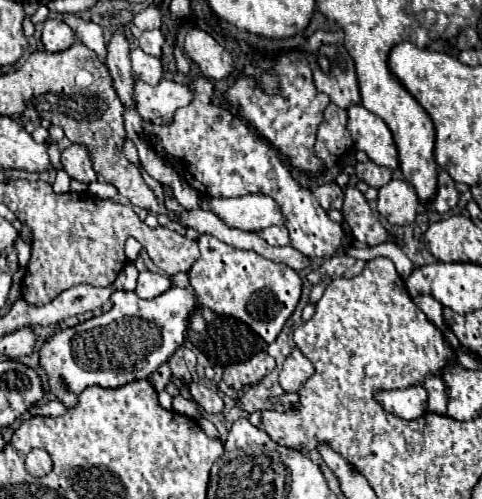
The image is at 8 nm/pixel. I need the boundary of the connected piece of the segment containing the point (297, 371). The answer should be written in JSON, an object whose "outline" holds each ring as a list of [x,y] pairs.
{"outline":[[[292,349],[280,371],[280,387],[284,391],[298,391],[302,383],[312,375],[314,375],[314,365],[298,349]]]}

